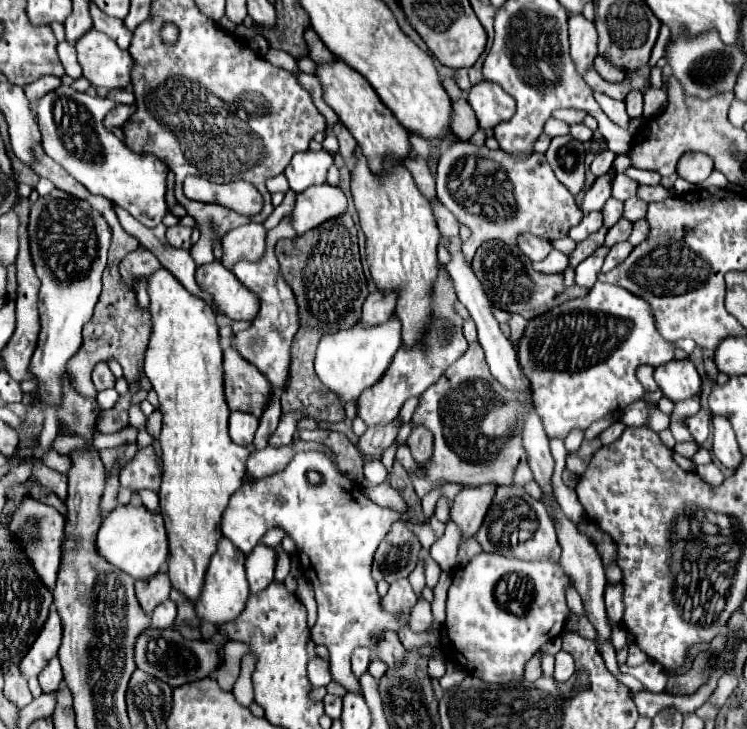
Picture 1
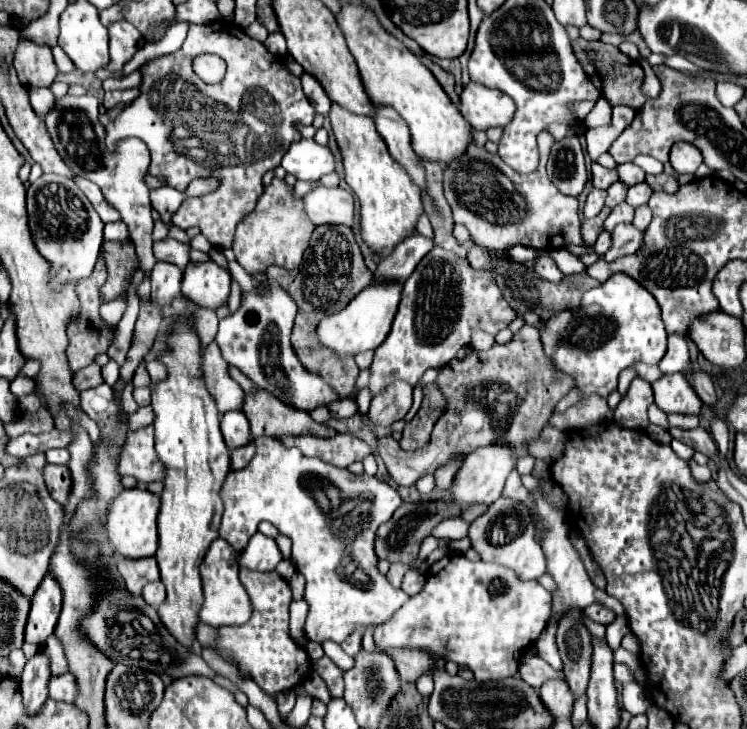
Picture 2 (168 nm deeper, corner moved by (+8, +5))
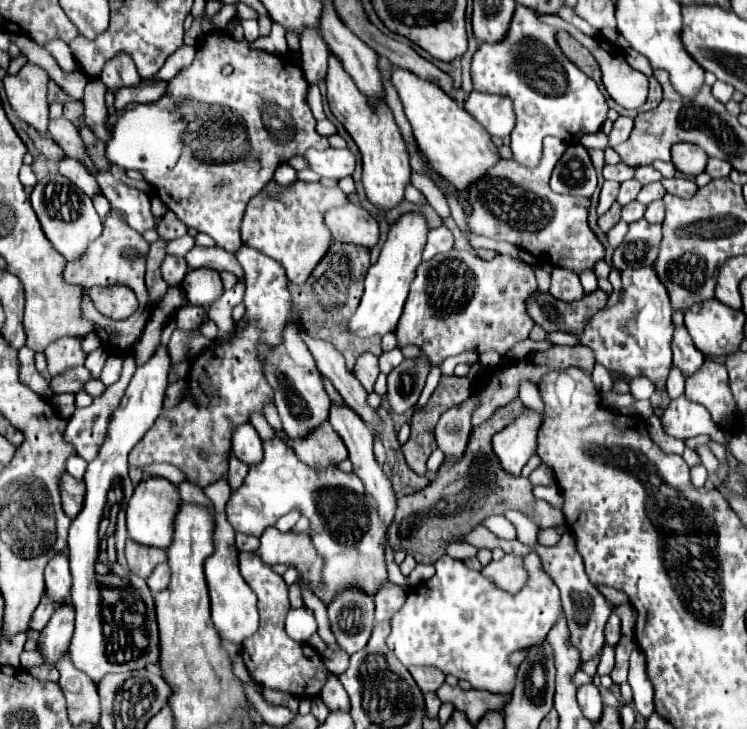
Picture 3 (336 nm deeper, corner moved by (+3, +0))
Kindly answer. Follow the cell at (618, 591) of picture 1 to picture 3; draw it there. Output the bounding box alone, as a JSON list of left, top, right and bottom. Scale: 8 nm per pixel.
[606,613,622,647]

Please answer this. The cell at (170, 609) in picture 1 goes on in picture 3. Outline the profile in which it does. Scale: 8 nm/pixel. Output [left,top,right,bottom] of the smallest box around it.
[146,561,170,593]

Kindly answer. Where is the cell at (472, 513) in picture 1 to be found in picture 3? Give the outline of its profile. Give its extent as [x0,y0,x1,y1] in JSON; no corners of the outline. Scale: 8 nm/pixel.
[494,407,542,475]

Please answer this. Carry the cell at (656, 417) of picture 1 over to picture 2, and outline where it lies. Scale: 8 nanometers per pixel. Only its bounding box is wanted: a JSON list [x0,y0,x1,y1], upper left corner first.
[613,378,653,430]

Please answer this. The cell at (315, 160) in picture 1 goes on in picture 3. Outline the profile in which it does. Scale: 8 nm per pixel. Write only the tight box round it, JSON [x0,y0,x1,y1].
[304,147,356,179]

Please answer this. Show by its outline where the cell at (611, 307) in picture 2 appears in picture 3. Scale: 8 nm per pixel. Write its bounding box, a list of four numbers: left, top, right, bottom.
[582,267,672,410]

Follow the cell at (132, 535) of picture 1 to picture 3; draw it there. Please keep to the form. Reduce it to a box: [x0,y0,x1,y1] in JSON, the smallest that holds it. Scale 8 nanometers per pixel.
[128,477,180,547]

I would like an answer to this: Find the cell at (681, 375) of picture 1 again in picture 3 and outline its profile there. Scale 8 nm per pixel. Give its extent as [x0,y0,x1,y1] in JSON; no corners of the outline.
[660,395,730,445]

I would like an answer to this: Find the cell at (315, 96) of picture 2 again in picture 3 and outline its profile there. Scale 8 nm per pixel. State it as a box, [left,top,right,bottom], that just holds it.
[300,27,328,83]

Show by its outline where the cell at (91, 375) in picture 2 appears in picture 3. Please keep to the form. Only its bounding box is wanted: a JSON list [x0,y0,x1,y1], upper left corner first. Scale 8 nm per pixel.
[50,367,92,393]

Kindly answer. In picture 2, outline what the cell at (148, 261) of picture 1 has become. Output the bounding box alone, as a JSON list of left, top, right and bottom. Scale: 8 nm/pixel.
[153,238,189,268]

